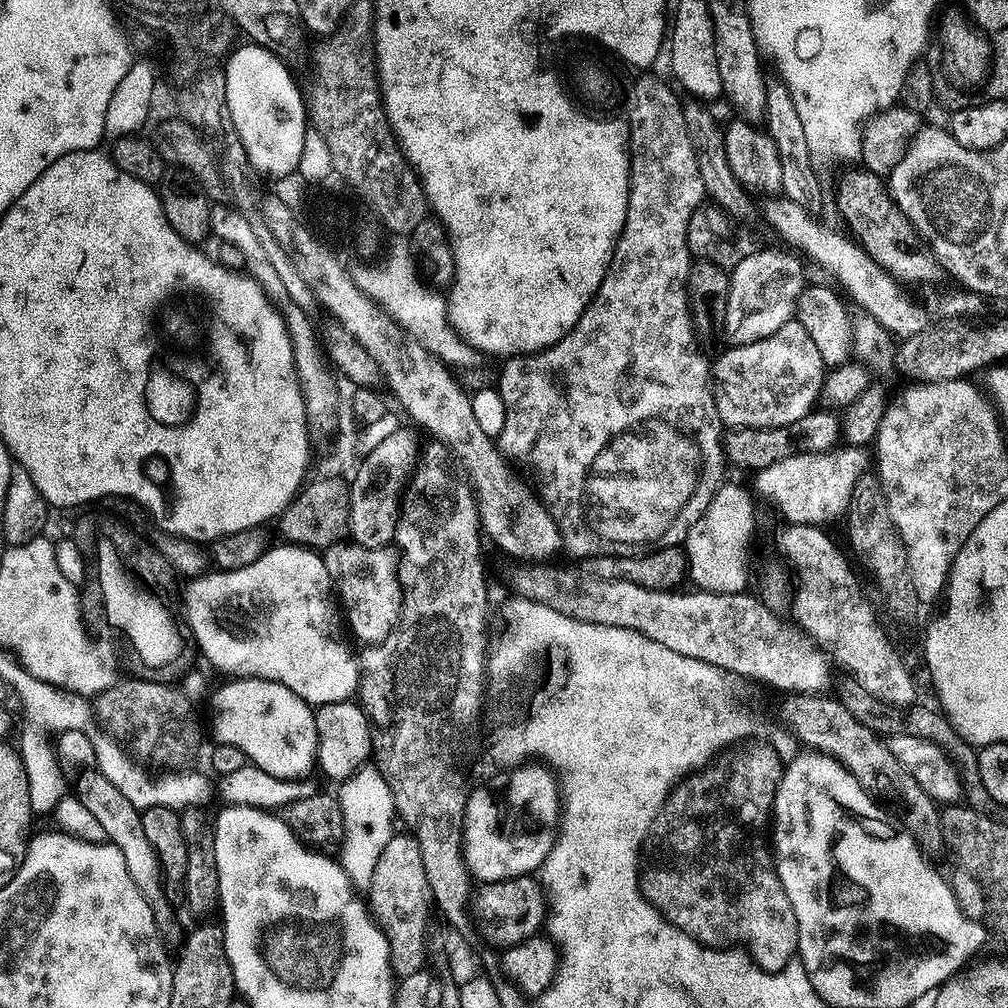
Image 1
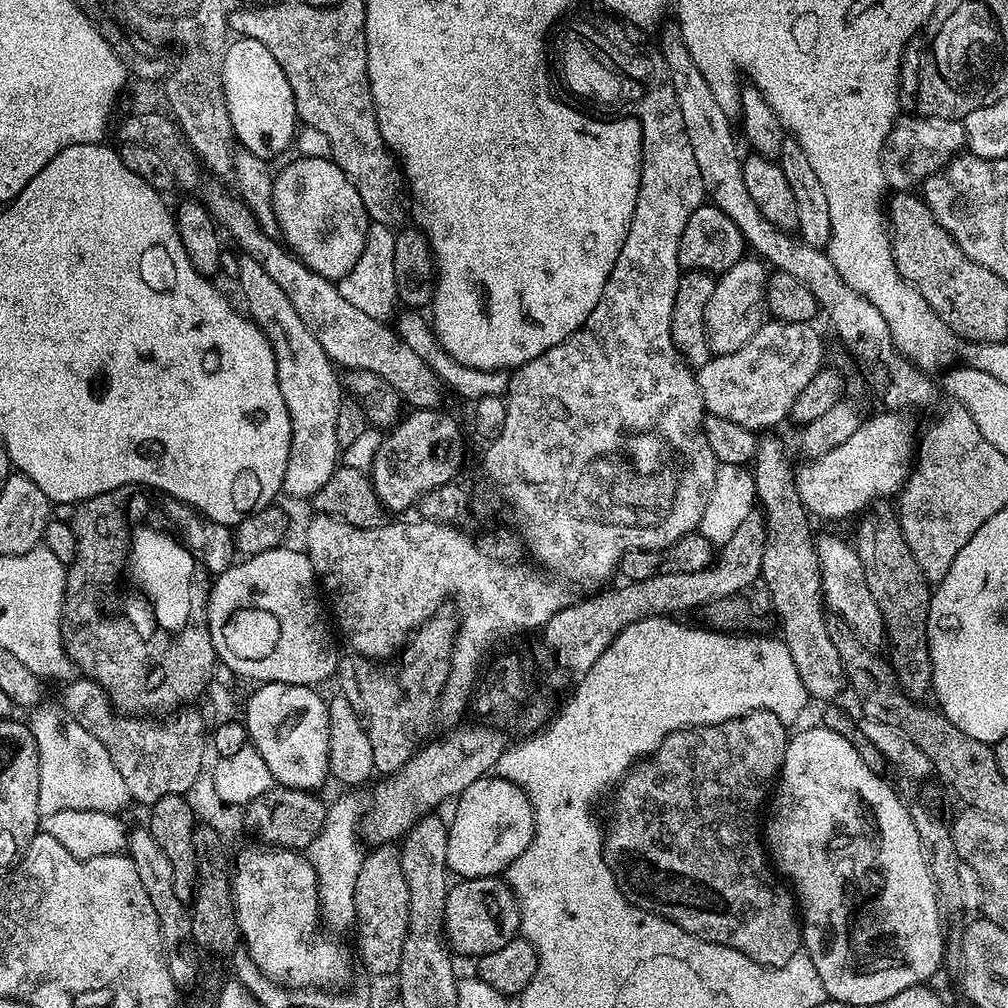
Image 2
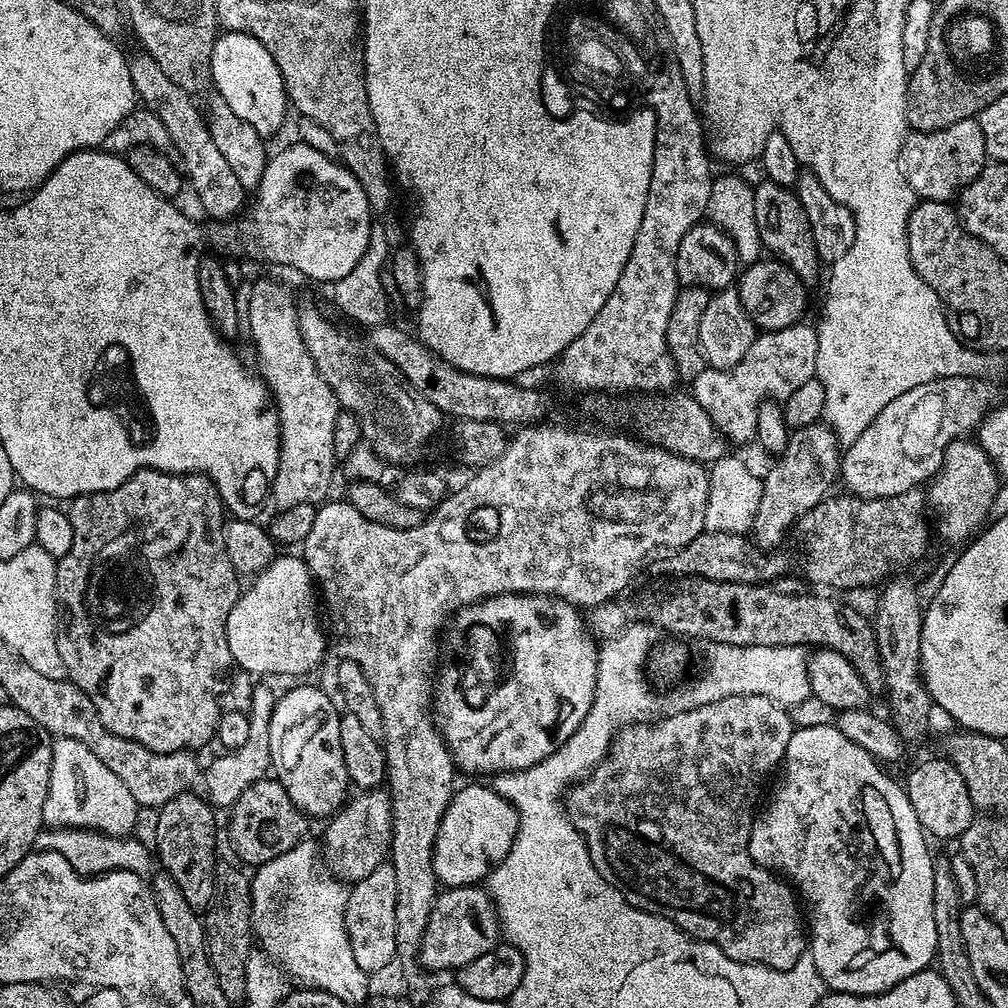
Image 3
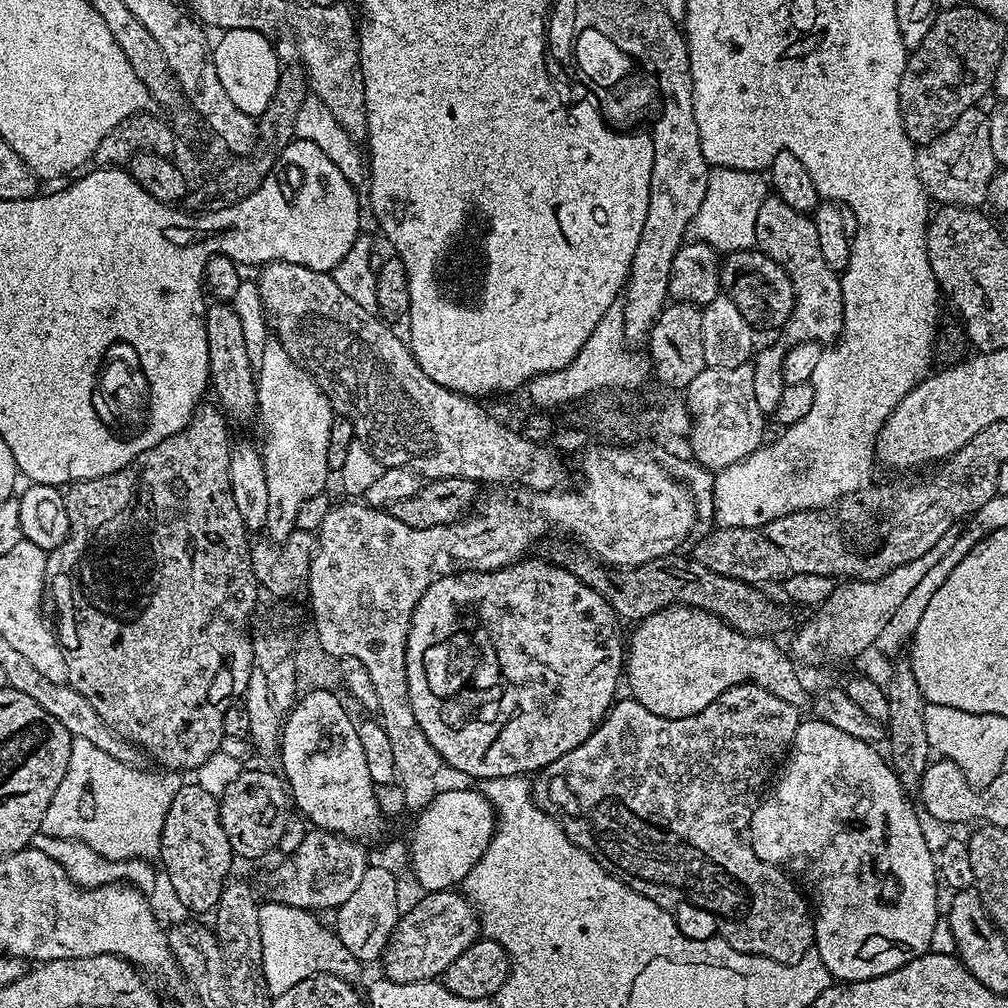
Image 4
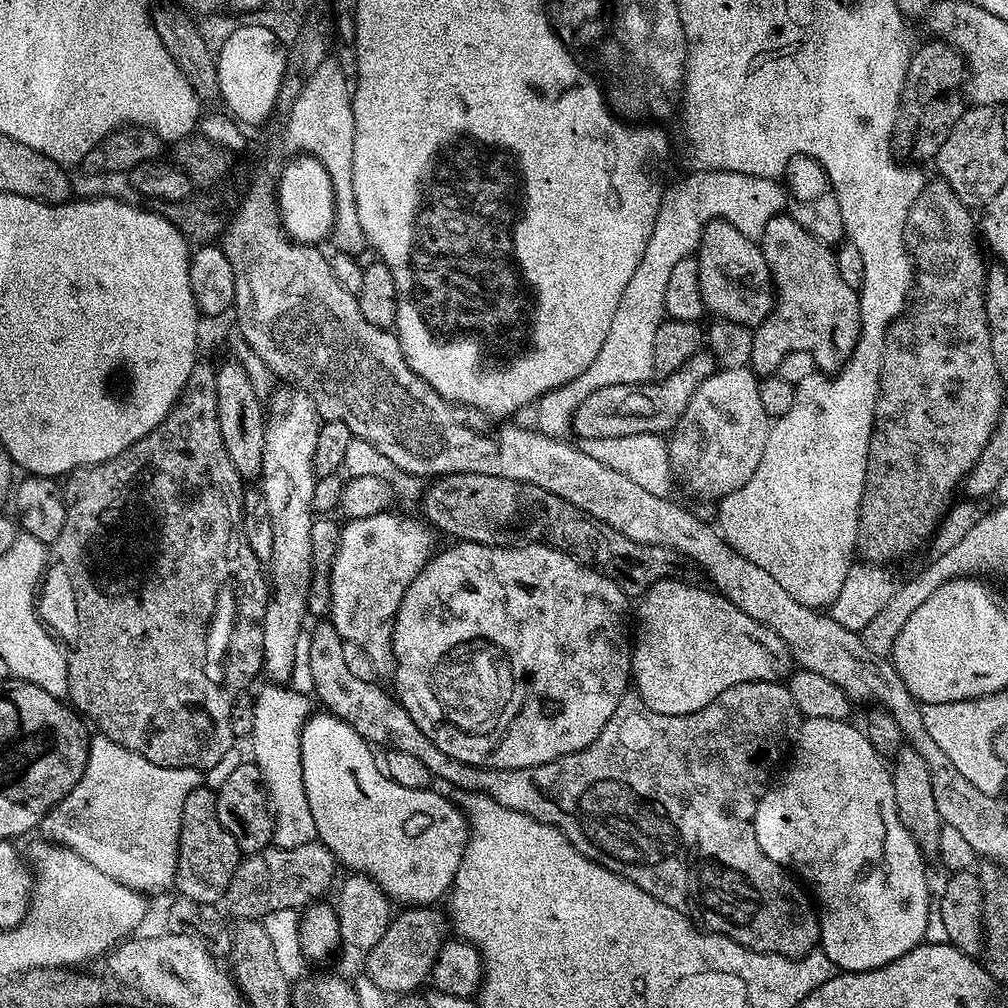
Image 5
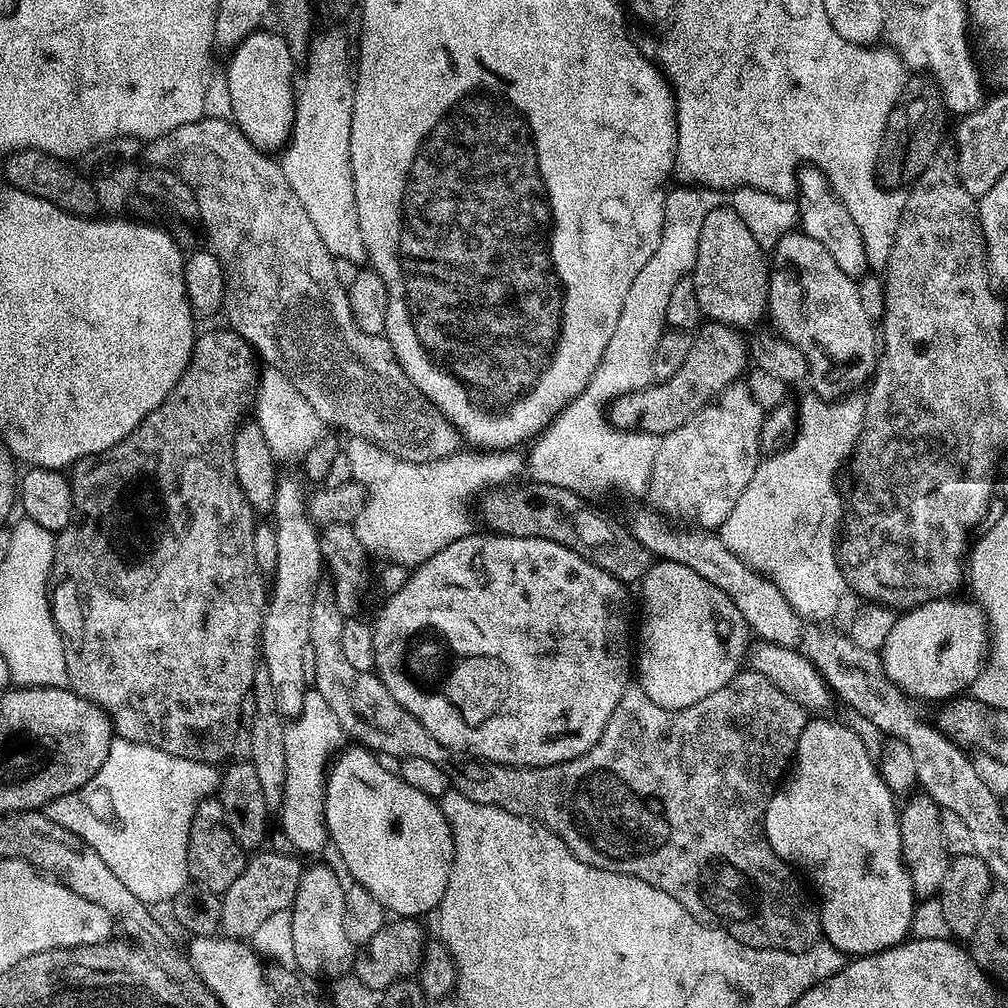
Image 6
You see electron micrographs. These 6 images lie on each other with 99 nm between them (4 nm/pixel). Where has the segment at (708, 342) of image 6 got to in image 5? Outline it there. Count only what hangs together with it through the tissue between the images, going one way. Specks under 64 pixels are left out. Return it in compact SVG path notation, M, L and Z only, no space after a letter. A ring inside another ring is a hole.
M701 350L690 358L674 374L653 379L646 384L626 384L604 386L594 394L582 398L582 402L572 415L570 428L585 440L602 438L622 438L630 434L668 434L682 418L690 398L698 390L704 379L717 371L716 357L708 350Z

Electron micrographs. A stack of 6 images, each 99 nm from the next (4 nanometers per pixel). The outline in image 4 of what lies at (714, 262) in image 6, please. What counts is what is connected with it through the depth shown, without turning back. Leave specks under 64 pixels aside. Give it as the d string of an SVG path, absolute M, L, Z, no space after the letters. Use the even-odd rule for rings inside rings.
M759 250L727 253L720 265L720 286L723 295L732 300L739 313L754 330L783 329L794 310L796 295L786 270Z

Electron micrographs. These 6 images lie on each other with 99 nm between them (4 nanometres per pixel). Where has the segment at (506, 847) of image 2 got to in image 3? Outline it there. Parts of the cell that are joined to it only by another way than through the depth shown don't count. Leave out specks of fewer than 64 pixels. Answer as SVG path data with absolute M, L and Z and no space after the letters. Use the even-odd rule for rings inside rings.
M487 783L468 784L453 795L434 842L434 872L441 885L450 888L476 886L506 858L518 834L515 806Z

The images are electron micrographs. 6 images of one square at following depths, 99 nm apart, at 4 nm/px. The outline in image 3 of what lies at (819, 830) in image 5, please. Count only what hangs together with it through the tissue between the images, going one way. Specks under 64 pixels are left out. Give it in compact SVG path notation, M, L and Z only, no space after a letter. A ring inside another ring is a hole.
M815 722L812 725L797 727L795 731L793 731L790 742L786 746L786 754L784 755L782 761L782 773L784 772L784 777L781 778L780 785L777 786L776 793L772 796L772 801L765 806L764 813L762 813L762 808L759 815L753 819L752 833L748 839L750 858L754 858L754 862L758 862L758 866L767 868L779 874L781 877L787 878L791 881L791 883L798 889L799 895L802 897L803 903L806 905L807 915L808 912L812 915L812 924L810 920L810 954L814 958L814 966L818 966L818 974L822 974L825 985L834 992L858 994L859 996L873 996L879 992L890 990L894 986L898 986L898 982L902 982L906 978L910 978L910 974L918 974L919 972L925 971L925 969L927 969L936 959L936 935L934 934L934 870L932 869L934 856L931 856L931 854L928 853L928 842L930 842L930 840L918 820L918 815L914 812L914 807L911 806L910 798L907 796L905 789L902 787L901 781L891 780L891 778L888 777L887 774L880 768L883 767L881 767L873 756L871 756L866 750L862 750L862 746L858 746L854 742L850 742L850 738L846 738L846 734L839 732L839 730L831 723L821 724L821 722Z

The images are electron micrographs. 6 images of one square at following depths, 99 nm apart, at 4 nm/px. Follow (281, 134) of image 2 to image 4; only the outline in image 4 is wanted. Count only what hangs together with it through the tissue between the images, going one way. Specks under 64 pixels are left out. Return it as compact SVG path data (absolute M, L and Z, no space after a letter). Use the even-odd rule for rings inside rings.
M230 30L221 37L220 41L215 41L213 58L222 87L238 109L258 118L262 110L270 106L270 98L278 86L282 61L277 58L272 43L254 30Z

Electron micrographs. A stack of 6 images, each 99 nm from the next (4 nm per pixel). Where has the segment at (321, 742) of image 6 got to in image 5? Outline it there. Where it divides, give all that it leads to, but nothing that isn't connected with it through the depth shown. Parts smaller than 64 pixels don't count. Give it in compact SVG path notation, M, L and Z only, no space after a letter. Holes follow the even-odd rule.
M268 682L268 683L265 683L265 685L266 685L265 688L262 689L261 692L257 694L256 701L254 701L252 704L252 756L251 756L251 759L258 766L258 770L262 774L262 778L264 779L264 788L267 789L268 791L268 802L272 806L272 844L275 845L275 847L277 848L293 848L294 846L306 846L307 844L311 844L313 843L313 841L316 840L316 827L314 826L314 814L310 814L310 802L306 798L306 790L304 789L304 783L302 782L302 758L300 757L300 735L302 734L302 730L304 729L304 723L308 721L309 716L311 716L314 711L314 704L311 699L309 699L310 701L308 701L307 698L304 697L302 693L295 692L294 689L288 688L292 686L285 686L283 683L280 683L280 682Z

